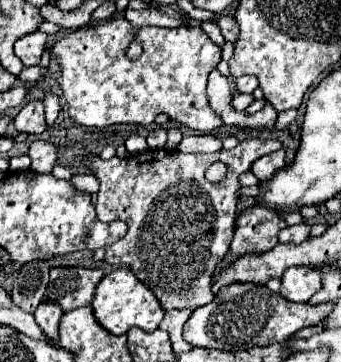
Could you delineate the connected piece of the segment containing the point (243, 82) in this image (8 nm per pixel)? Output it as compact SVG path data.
M245 75L245 77L237 77L235 79L235 85L241 93L253 93L259 85L259 81L253 77L253 75Z

